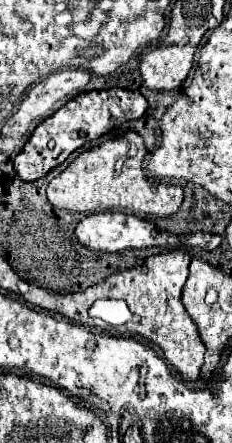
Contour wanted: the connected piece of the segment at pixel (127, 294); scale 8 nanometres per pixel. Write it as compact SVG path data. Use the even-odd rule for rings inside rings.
M180 249L158 253L154 257L148 257L140 267L134 267L134 269L128 269L122 273L114 273L106 281L92 285L80 293L50 293L50 291L40 289L38 285L32 283L30 291L24 295L24 299L44 311L64 315L80 325L82 323L94 325L94 319L90 319L86 311L96 299L124 299L128 303L128 309L140 317L140 327L136 333L148 341L152 341L154 345L158 345L164 351L166 361L182 375L182 379L196 381L200 375L200 367L202 367L202 359L204 359L206 349L200 341L200 335L198 335L194 321L188 317L188 313L180 301L182 287L188 279L190 259L192 257Z

